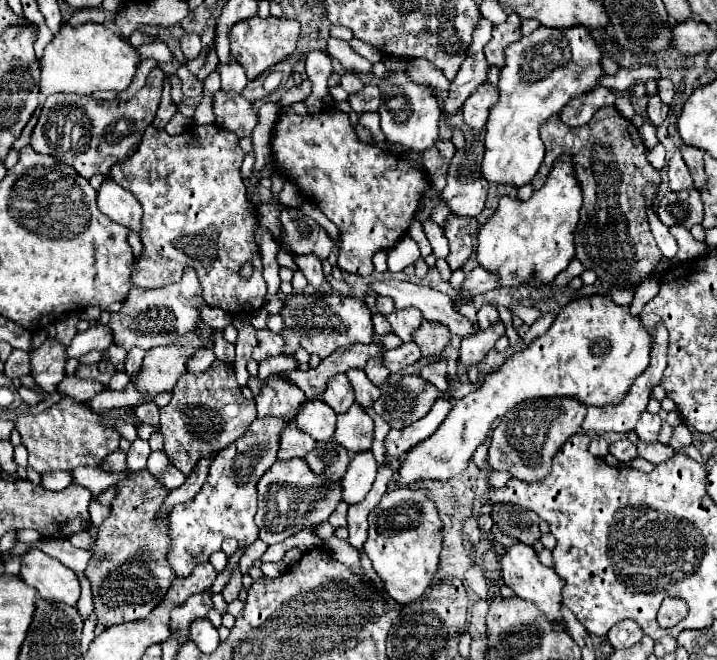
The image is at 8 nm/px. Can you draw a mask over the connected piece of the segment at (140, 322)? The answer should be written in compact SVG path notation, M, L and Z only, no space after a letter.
M191 267L185 269L181 283L165 285L161 289L159 287L157 289L131 287L127 299L123 301L123 309L111 315L109 327L113 331L113 341L127 351L131 351L131 347L151 349L157 345L173 343L179 335L197 327L199 311L203 305L205 301L201 297L201 287Z

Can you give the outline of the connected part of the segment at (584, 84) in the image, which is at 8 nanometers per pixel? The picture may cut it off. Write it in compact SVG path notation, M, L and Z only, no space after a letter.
M539 27L531 35L521 37L509 51L505 51L505 67L501 69L499 77L499 99L491 107L489 119L487 119L487 133L485 133L485 157L481 163L481 177L487 183L493 185L509 185L513 189L519 189L535 177L539 171L539 165L545 155L545 145L539 139L539 127L555 113L563 109L573 97L583 95L591 87L599 83L599 77L605 75L601 65L601 51L597 43L593 41L593 35L585 27L571 27L565 31Z

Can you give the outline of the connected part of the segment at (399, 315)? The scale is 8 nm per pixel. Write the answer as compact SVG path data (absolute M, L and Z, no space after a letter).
M395 309L391 315L387 315L387 321L395 335L399 335L403 341L413 341L413 331L417 331L421 325L423 315L417 309Z

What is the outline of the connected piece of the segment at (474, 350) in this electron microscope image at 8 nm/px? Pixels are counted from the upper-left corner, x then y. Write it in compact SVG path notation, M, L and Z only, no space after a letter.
M499 319L493 327L483 329L483 331L477 331L471 337L465 337L461 341L461 357L459 357L459 361L465 367L471 365L471 363L479 363L493 349L493 345L497 343L497 339L503 333L505 333L505 323Z

